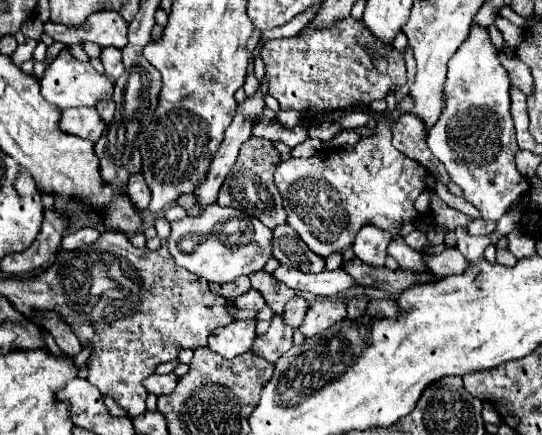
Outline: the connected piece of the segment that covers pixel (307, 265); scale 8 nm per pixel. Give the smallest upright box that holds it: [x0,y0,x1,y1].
[272,225,326,273]

